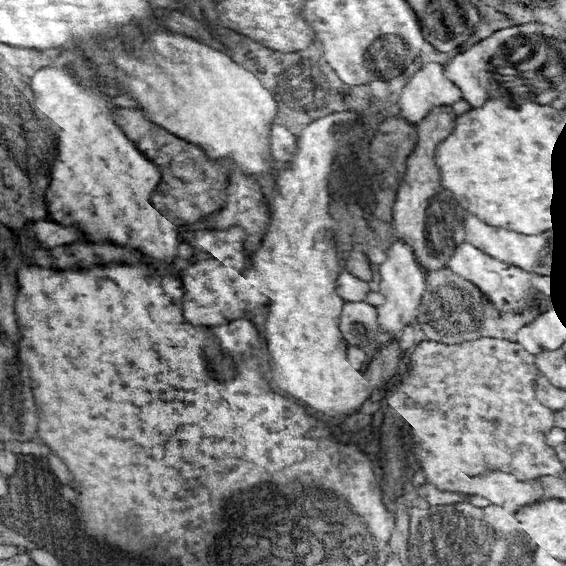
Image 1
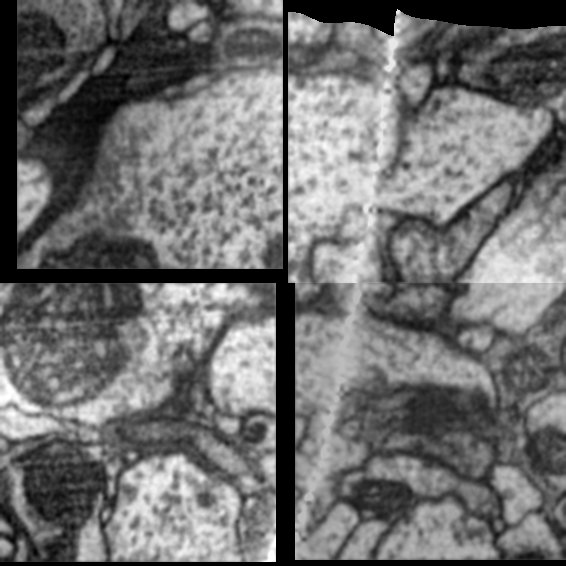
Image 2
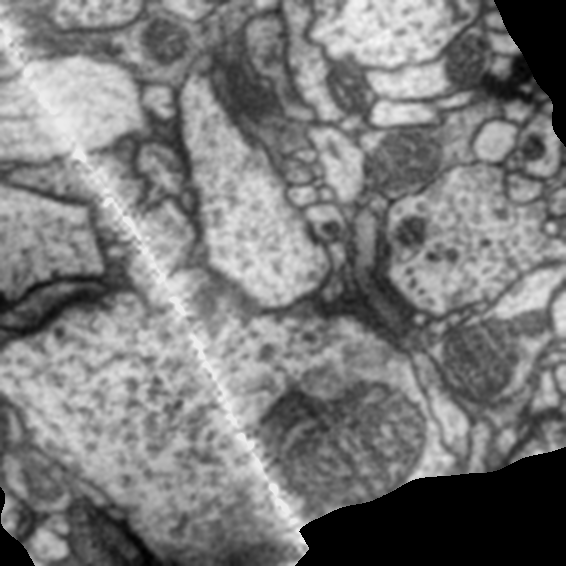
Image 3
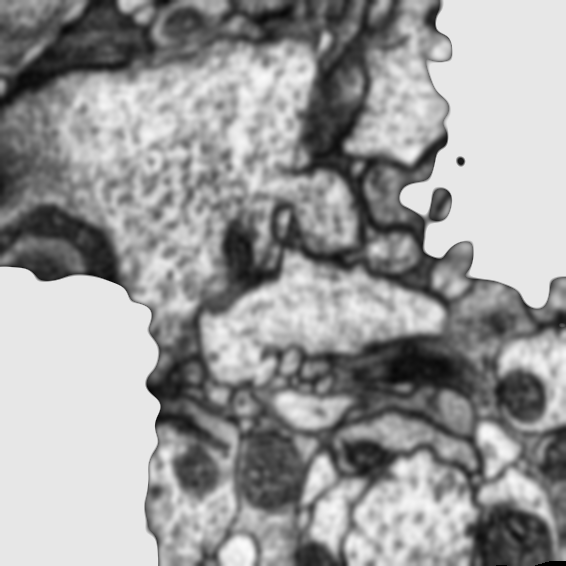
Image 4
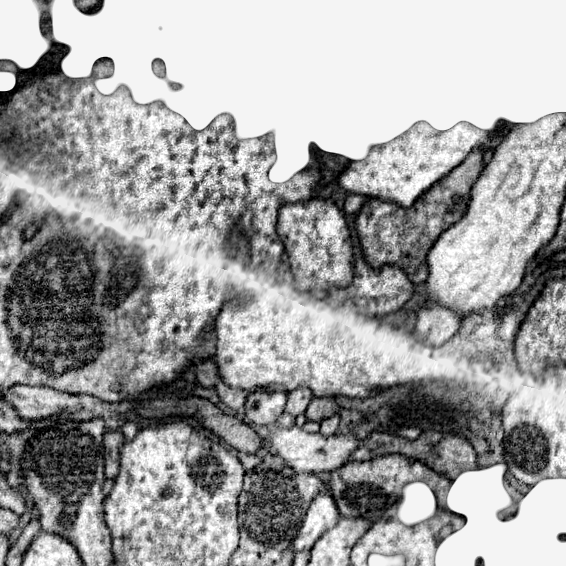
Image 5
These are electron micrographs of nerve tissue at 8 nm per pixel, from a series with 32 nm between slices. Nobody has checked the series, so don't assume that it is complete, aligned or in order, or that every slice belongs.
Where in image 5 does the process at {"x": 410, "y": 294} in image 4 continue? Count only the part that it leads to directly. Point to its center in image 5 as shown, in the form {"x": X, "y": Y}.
{"x": 296, "y": 336}

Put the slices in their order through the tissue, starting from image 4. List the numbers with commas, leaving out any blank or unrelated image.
4, 5, 3, 2, 1

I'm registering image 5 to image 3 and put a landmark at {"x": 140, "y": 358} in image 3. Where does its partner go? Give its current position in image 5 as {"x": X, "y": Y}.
{"x": 252, "y": 167}

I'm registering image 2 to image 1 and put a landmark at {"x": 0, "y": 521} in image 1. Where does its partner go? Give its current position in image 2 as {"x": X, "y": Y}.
{"x": 142, "y": 23}

